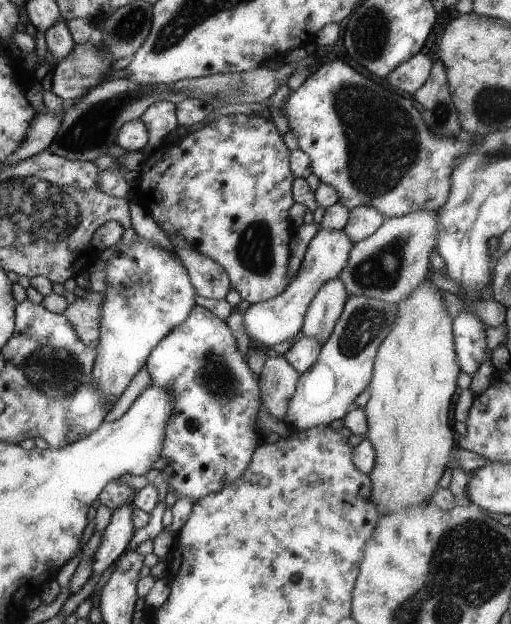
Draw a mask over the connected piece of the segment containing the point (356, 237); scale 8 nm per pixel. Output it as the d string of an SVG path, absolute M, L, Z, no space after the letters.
M359 205L348 210L348 219L342 229L353 244L373 234L385 219L376 208Z

